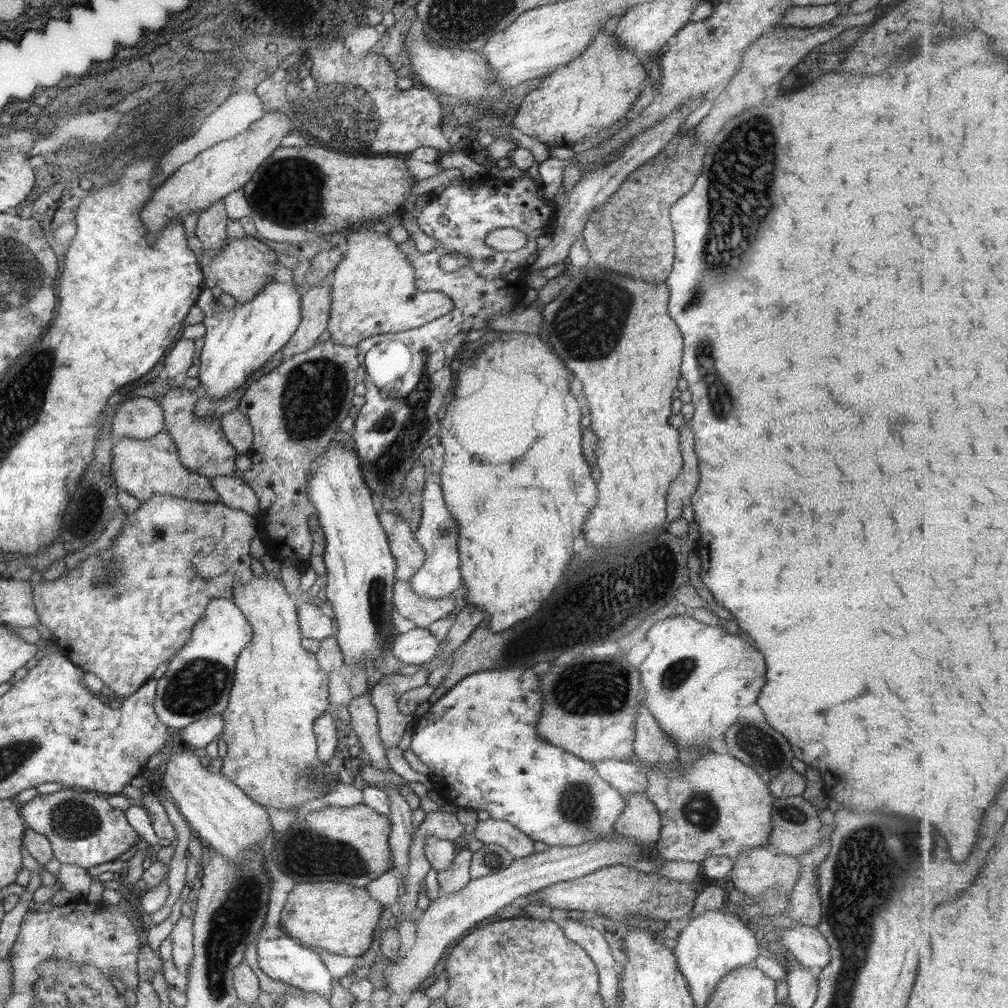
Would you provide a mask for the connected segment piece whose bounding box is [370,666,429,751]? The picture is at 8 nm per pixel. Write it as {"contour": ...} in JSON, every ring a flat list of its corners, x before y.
{"contour":[[420,666,418,672,411,676,387,673,385,678,372,688,372,705,378,711,378,732,385,750,398,749,400,740,408,728,408,722,414,721,413,716,400,712,400,697,410,690,425,686,428,677,429,670]]}

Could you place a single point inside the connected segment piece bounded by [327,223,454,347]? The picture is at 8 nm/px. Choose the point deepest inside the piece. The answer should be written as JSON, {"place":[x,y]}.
{"place":[373,288]}

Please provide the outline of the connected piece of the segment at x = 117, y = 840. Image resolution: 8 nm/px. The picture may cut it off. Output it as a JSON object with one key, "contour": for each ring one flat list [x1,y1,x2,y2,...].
{"contour":[[63,788,52,794,38,794,21,805,28,828,50,841,54,857,61,863,89,869,120,858,140,834,128,824,125,812,112,807,107,796,87,789]]}

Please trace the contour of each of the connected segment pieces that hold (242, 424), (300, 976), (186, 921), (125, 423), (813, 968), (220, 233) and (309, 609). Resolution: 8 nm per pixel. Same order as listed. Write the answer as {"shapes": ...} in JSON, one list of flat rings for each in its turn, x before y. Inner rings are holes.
{"shapes":[[[235,409,223,414,220,420,222,430,230,444,237,450,237,454,247,453,253,443,253,430,248,416]],[[286,934,272,939,259,939,256,943,258,964,262,972,265,972,272,980,280,980,300,990,318,993,320,997,329,998,333,977,326,965,322,963,317,949,305,946]],[[182,915,174,925,169,937,174,941,172,943,173,962,182,975,188,976,190,963,194,957,192,917]],[[146,397,128,399,116,409,112,423,112,435,115,440,128,437,130,439,150,439,164,429,164,410,157,400]],[[798,924,773,933,784,950,796,958,798,966,808,968,812,976,818,978,822,969,830,964,830,945,817,927]],[[223,201,205,208,198,215,195,233,202,242,202,250,206,251,206,254,214,255,222,245,228,243,229,237,226,234,228,221]],[[312,602,299,603,297,616,301,634,305,638,322,642,334,634,333,618,328,618,322,609]]]}

